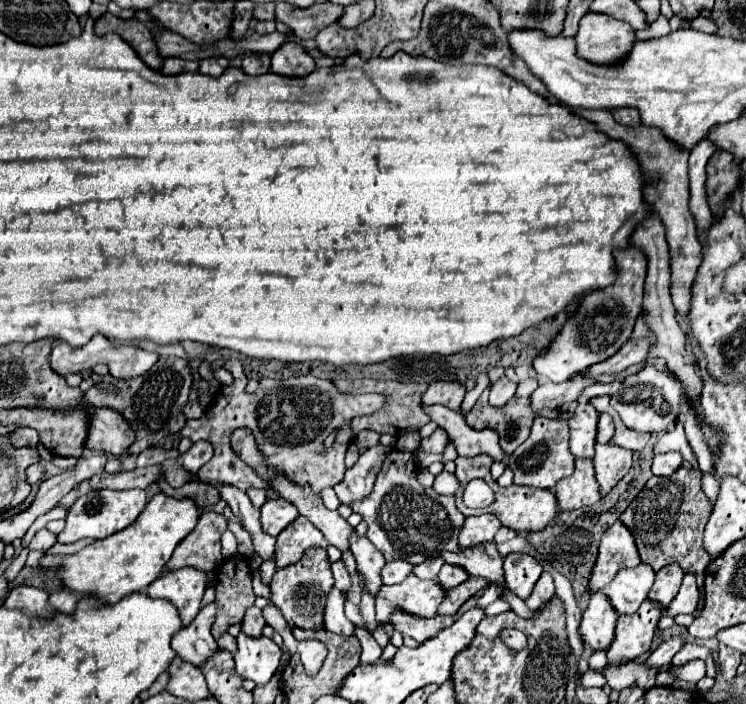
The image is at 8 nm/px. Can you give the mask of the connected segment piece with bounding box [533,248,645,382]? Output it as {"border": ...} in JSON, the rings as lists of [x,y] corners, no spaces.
{"border":[[[635,248],[617,250],[613,254],[619,270],[615,284],[585,296],[581,300],[581,308],[567,320],[559,336],[555,336],[555,340],[551,342],[549,350],[533,360],[533,368],[551,382],[565,382],[571,374],[577,374],[591,364],[607,360],[631,336],[633,320],[637,318],[637,312],[641,312],[643,306],[645,256],[641,256],[641,252]]]}

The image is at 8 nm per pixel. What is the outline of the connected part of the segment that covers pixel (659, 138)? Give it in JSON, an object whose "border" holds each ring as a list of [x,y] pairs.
{"border":[[[575,110],[575,114],[595,122],[597,128],[605,132],[609,138],[625,140],[637,154],[645,176],[653,180],[653,184],[645,188],[645,200],[653,204],[655,212],[659,214],[659,218],[663,220],[667,228],[667,242],[671,248],[671,296],[673,296],[673,306],[677,308],[679,320],[685,326],[685,312],[689,312],[689,284],[693,284],[697,264],[701,264],[701,244],[697,240],[695,218],[689,210],[689,176],[687,176],[689,150],[679,148],[673,140],[665,138],[665,134],[659,128],[645,126],[645,124],[639,124],[637,128],[621,126],[613,120],[609,110]]]}

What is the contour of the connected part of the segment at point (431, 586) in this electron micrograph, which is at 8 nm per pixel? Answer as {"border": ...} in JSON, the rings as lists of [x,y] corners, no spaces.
{"border":[[[411,574],[401,584],[381,588],[375,600],[377,622],[389,622],[393,608],[401,608],[423,618],[437,616],[437,610],[445,598],[447,590],[437,580],[421,580]]]}

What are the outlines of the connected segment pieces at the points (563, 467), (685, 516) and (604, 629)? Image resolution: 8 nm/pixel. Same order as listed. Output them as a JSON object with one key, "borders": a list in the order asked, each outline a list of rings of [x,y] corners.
{"borders":[[[[577,402],[565,404],[565,408],[559,410],[557,418],[535,418],[531,426],[531,434],[511,456],[509,456],[509,468],[513,470],[515,484],[523,486],[535,486],[535,488],[553,488],[561,478],[569,476],[575,470],[575,458],[569,452],[569,420],[577,408]]],[[[679,468],[669,478],[653,476],[645,484],[645,490],[641,490],[631,506],[621,514],[621,520],[633,532],[641,560],[651,564],[655,572],[677,562],[683,572],[703,574],[711,562],[701,540],[701,532],[709,520],[709,514],[709,500],[701,490],[701,472]]],[[[601,590],[591,594],[589,606],[583,612],[583,620],[579,626],[583,642],[587,642],[593,650],[607,650],[607,646],[613,640],[615,622],[617,622],[617,612],[613,610],[609,598]]]]}

